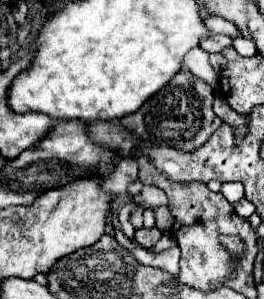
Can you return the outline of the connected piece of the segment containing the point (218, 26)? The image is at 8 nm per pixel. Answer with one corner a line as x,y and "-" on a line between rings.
207,16
207,18
203,18
205,22
207,22
207,30
209,32
215,32
215,34
227,34
227,36
241,36
241,32
235,28
235,26
231,26
231,22
227,22
227,20
223,20
223,18
219,18
219,16

